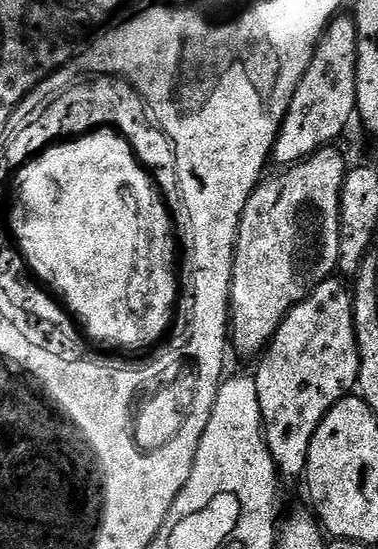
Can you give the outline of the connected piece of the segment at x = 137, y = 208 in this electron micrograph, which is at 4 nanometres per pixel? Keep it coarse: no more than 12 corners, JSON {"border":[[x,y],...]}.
{"border":[[112,133],[24,170],[16,234],[85,335],[176,310],[168,218]]}

